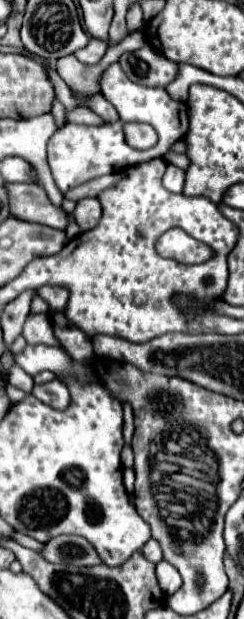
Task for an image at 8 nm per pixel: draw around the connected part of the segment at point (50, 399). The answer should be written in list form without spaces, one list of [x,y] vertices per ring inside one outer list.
[[[53,379],[49,383],[43,383],[43,385],[37,385],[33,389],[33,395],[37,399],[41,399],[43,403],[55,407],[55,409],[65,409],[69,405],[69,393],[67,393],[67,387],[59,381],[59,379]]]

